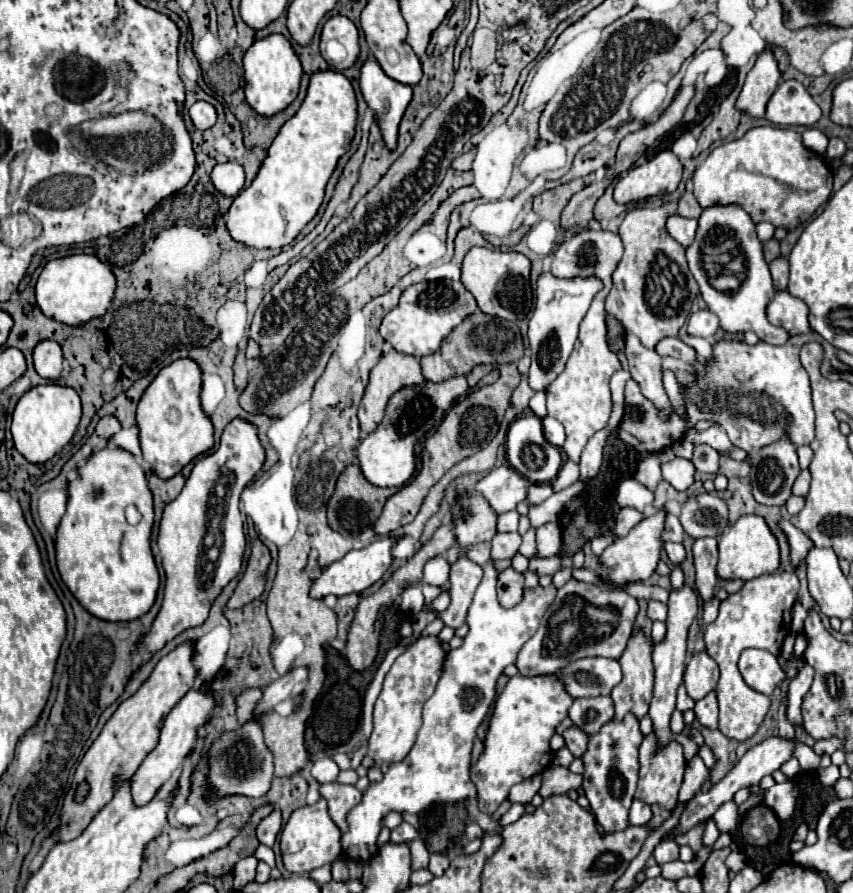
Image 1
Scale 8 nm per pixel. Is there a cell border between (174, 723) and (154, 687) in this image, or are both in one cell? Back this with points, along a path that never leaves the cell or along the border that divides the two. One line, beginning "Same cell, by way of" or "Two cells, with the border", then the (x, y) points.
Two cells, with the border (132, 779), (134, 773), (143, 763), (143, 760), (149, 755), (149, 752), (157, 746), (165, 718), (169, 715), (169, 712), (187, 692), (193, 689)

